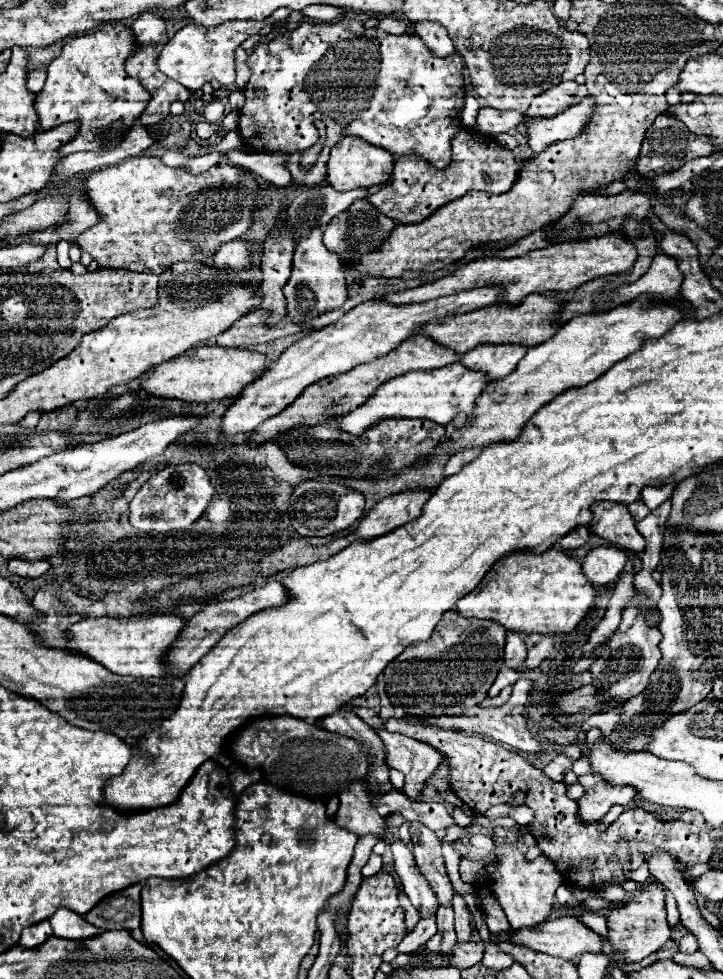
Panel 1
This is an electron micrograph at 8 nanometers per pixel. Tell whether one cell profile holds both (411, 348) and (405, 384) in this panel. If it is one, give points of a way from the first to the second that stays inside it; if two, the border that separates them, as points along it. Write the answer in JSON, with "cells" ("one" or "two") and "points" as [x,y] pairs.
{"cells":"two","points":[[369,399],[372,398],[372,395],[375,395],[378,387],[383,386],[390,379],[395,379],[400,375],[414,371],[429,371],[449,365]]}

